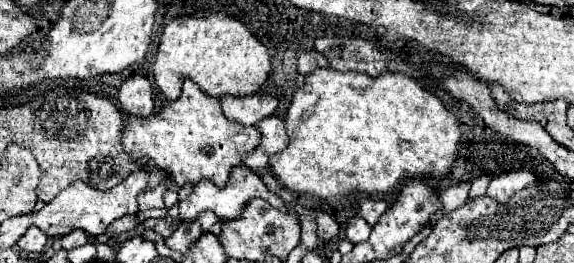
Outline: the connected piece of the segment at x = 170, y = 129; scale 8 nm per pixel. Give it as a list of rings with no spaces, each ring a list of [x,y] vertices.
[[[185,79],[181,97],[167,103],[153,117],[143,121],[125,117],[121,133],[125,153],[131,153],[133,159],[151,159],[157,167],[165,169],[177,185],[211,179],[217,187],[223,187],[231,169],[241,163],[241,155],[255,149],[259,141],[261,135],[255,127],[241,127],[235,121],[229,121],[221,113],[219,99],[201,91],[191,79]]]

